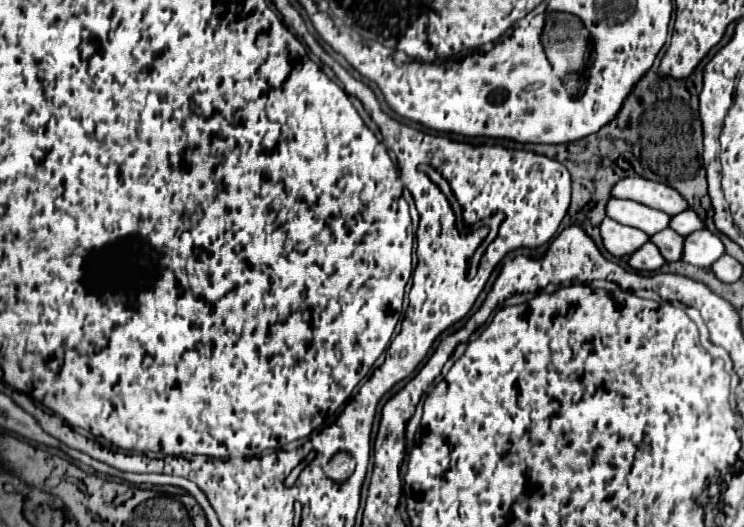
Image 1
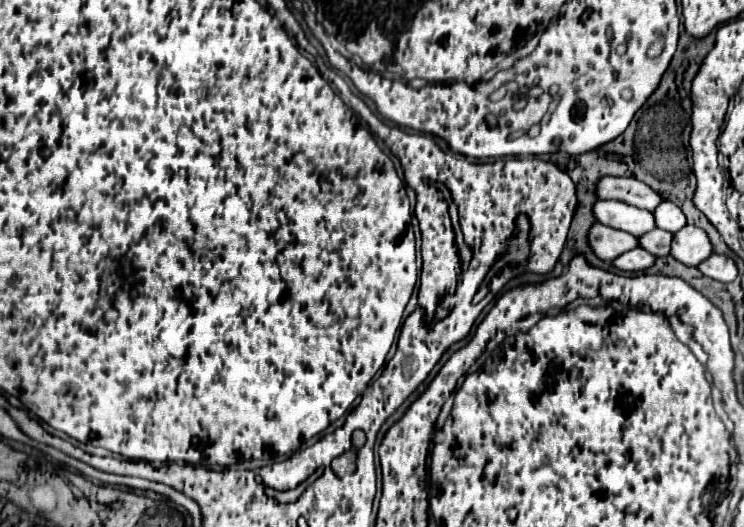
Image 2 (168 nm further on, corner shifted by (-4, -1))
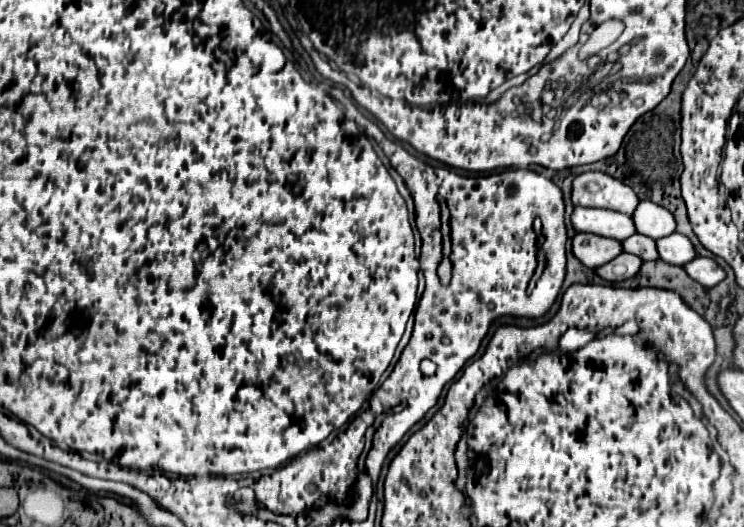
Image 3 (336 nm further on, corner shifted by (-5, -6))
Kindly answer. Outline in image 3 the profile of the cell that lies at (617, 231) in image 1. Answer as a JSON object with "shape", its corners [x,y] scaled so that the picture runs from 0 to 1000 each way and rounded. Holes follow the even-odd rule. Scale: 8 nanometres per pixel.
{"shape":[[[776,442],[770,450],[770,480],[786,507],[802,510],[835,484],[837,465],[829,454],[808,450],[800,442]]]}

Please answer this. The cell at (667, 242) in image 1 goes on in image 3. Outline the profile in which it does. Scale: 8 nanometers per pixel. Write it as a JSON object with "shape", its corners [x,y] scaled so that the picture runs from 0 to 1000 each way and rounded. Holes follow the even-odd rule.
{"shape":[[[862,442],[848,446],[848,450],[837,461],[837,476],[845,476],[845,480],[851,480],[851,484],[859,484],[864,495],[886,491],[880,454],[870,450],[870,446],[862,446]]]}

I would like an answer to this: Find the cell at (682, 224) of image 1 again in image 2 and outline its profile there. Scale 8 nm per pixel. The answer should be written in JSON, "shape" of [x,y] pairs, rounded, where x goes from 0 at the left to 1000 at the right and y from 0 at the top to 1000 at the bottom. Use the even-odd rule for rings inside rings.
{"shape":[[[898,380],[884,387],[884,395],[876,406],[879,406],[882,433],[887,433],[887,436],[898,436],[906,444],[922,429],[922,414],[919,414],[917,398],[909,387],[901,387]]]}

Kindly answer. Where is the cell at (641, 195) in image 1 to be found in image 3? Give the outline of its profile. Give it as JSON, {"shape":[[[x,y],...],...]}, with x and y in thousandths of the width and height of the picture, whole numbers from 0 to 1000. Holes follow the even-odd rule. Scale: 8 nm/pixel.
{"shape":[[[781,328],[770,343],[770,385],[851,408],[859,389],[859,374],[845,351],[816,328]]]}

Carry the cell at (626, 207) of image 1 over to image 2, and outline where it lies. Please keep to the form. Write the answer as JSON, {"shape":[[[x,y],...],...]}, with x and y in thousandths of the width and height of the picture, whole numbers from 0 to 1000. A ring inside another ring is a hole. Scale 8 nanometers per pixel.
{"shape":[[[804,380],[798,383],[798,414],[801,421],[831,433],[839,440],[847,440],[852,448],[863,448],[874,440],[879,429],[876,402],[868,402],[863,395],[852,395],[841,383],[831,380]]]}

